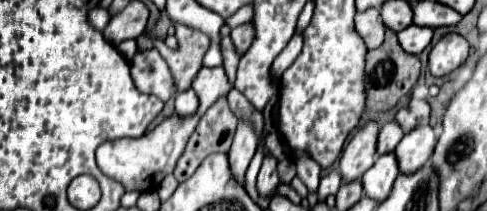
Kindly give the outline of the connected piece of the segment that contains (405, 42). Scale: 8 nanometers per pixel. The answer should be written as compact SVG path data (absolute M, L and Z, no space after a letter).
M413 24L407 30L401 30L397 36L399 36L403 50L407 50L411 54L421 54L431 44L433 28L423 28L423 26Z

